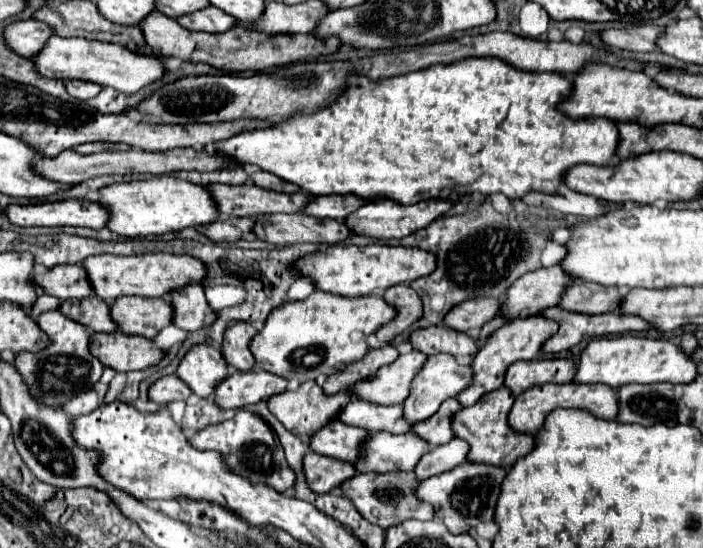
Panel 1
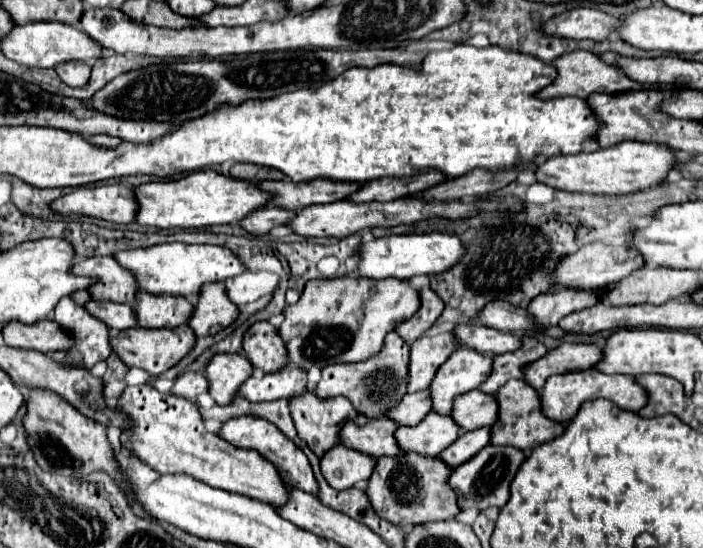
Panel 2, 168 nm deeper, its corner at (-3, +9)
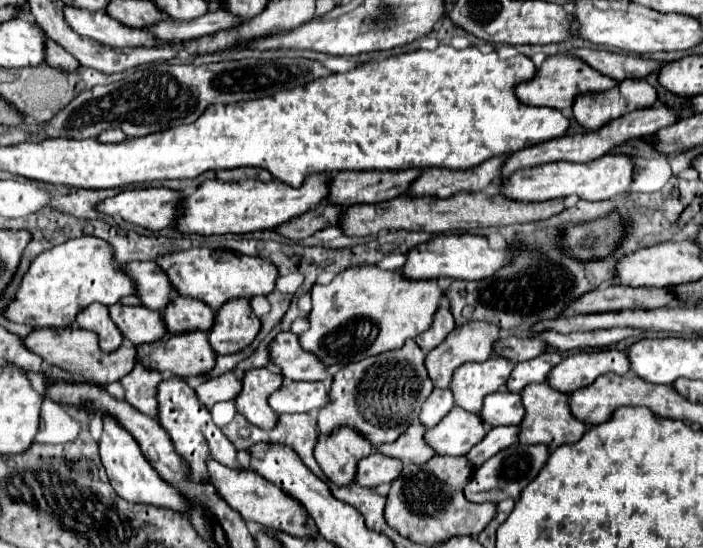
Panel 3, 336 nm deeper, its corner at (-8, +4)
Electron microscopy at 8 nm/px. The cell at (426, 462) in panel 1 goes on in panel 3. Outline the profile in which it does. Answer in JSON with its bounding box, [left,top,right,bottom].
[467,426,519,468]

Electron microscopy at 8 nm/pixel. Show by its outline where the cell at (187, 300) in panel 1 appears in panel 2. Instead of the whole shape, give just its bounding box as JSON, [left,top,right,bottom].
[190,283,238,337]

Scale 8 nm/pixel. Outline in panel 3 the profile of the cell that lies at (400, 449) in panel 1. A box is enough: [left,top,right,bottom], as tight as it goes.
[425,408,485,456]

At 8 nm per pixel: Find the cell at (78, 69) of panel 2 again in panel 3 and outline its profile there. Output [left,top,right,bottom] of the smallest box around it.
[47,40,81,72]

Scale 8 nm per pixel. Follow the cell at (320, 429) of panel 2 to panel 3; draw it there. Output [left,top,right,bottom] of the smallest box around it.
[313,426,373,484]

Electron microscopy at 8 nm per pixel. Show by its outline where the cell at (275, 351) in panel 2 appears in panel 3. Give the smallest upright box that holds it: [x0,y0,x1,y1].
[269,332,327,380]

